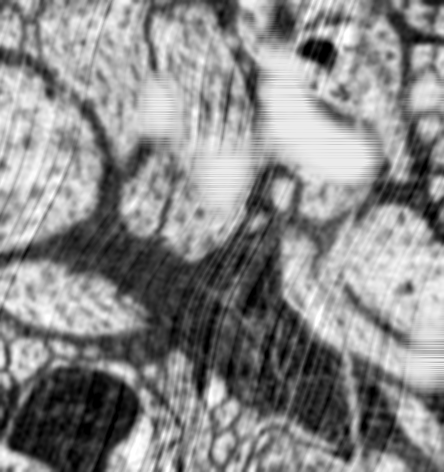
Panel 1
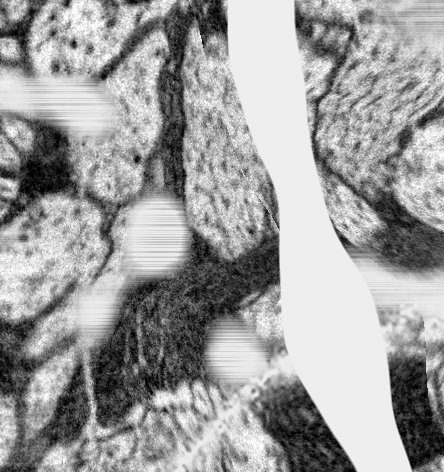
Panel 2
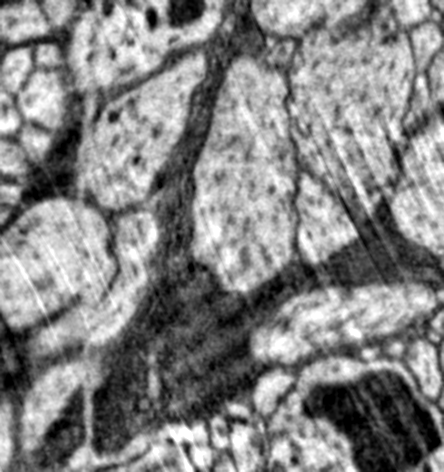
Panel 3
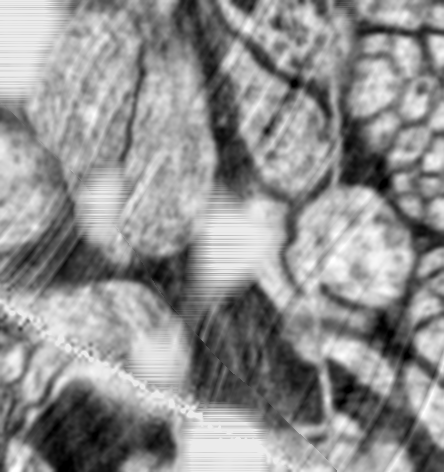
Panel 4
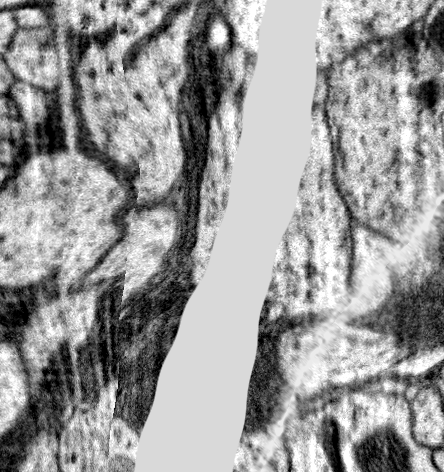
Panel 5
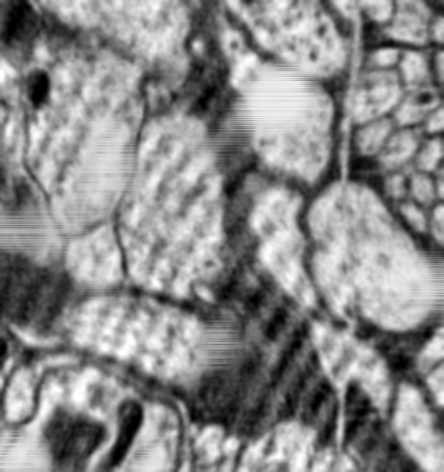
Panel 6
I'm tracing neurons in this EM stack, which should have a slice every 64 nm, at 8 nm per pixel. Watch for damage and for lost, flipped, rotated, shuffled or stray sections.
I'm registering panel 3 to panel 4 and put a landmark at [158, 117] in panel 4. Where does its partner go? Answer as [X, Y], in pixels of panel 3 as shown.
[265, 134]

